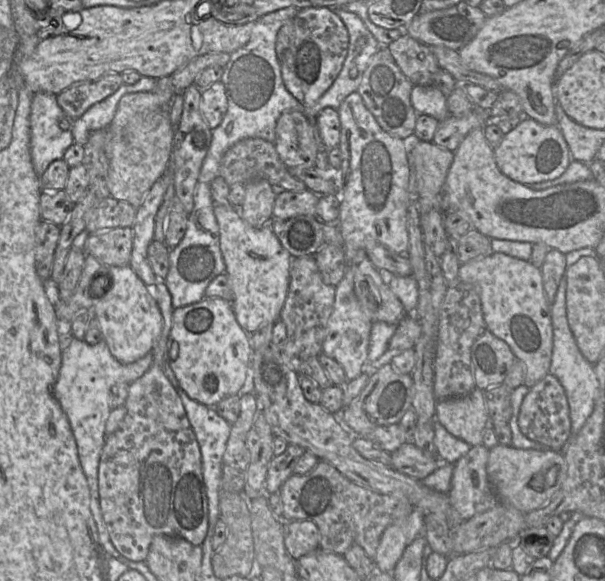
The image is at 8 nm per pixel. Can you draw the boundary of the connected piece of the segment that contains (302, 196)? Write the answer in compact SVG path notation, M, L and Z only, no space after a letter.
M309 189L302 192L284 191L276 197L273 219L287 220L299 215L317 217L319 195Z

